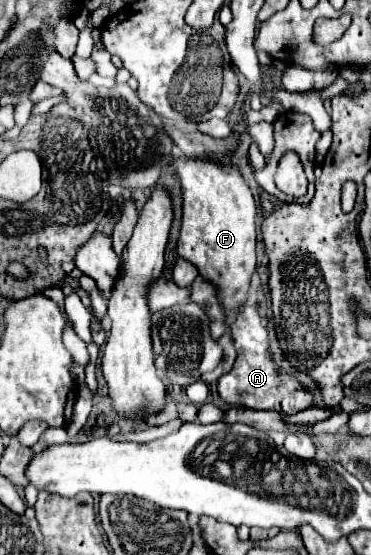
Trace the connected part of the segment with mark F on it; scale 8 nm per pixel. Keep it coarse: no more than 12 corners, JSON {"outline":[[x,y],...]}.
{"outline":[[182,157],[178,255],[226,319],[256,271],[256,205],[232,165]]}

